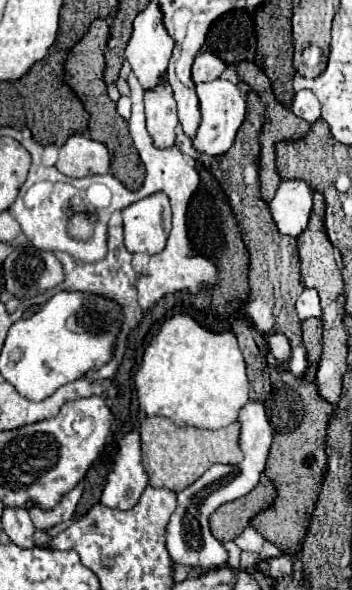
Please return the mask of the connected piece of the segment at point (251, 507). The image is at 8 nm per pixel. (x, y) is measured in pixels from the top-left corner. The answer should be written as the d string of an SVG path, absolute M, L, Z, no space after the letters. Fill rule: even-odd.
M262 474L260 484L250 494L220 506L210 516L210 528L212 528L214 538L220 540L220 542L234 540L236 536L242 534L242 530L250 524L250 520L256 514L260 514L262 510L270 508L274 498L276 498L274 484Z

